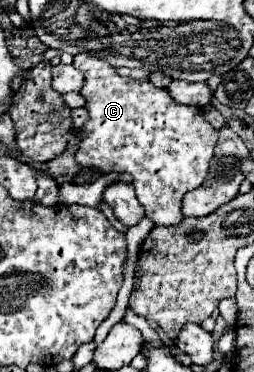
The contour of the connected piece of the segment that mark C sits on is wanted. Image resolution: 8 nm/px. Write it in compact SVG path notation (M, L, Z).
M77 53L73 65L83 71L85 85L81 95L85 97L85 109L89 113L85 125L77 131L81 139L75 153L75 161L81 167L95 169L99 173L131 173L133 189L139 203L145 207L145 215L155 221L155 225L177 225L183 219L181 201L183 195L199 187L207 175L209 161L213 157L213 147L219 139L219 131L205 119L203 109L181 105L171 99L167 89L159 89L149 79L137 81L131 77L121 77L115 67L107 61L91 57L87 53Z

